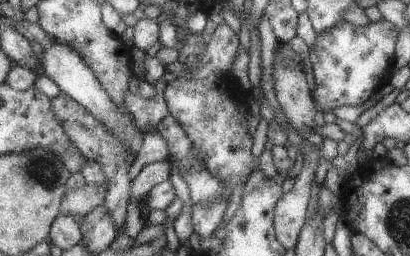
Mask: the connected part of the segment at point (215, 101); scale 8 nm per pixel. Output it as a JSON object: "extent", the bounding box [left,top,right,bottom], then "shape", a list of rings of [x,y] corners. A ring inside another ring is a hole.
{"extent":[164,25,259,238],"shape":[[[219,25],[213,31],[207,48],[201,52],[202,34],[193,34],[185,31],[180,34],[183,40],[183,49],[178,60],[185,70],[192,75],[192,80],[176,78],[164,92],[164,99],[168,112],[183,127],[193,147],[197,147],[206,160],[206,169],[223,182],[226,190],[219,201],[212,205],[192,206],[192,223],[194,232],[201,238],[211,238],[213,232],[221,224],[223,213],[227,206],[231,192],[235,186],[244,183],[247,177],[259,166],[259,158],[253,156],[253,137],[247,134],[247,112],[241,116],[238,107],[245,103],[250,92],[245,92],[232,73],[236,52],[238,51],[239,36],[229,25]],[[195,63],[195,69],[189,69],[188,64]]]}

